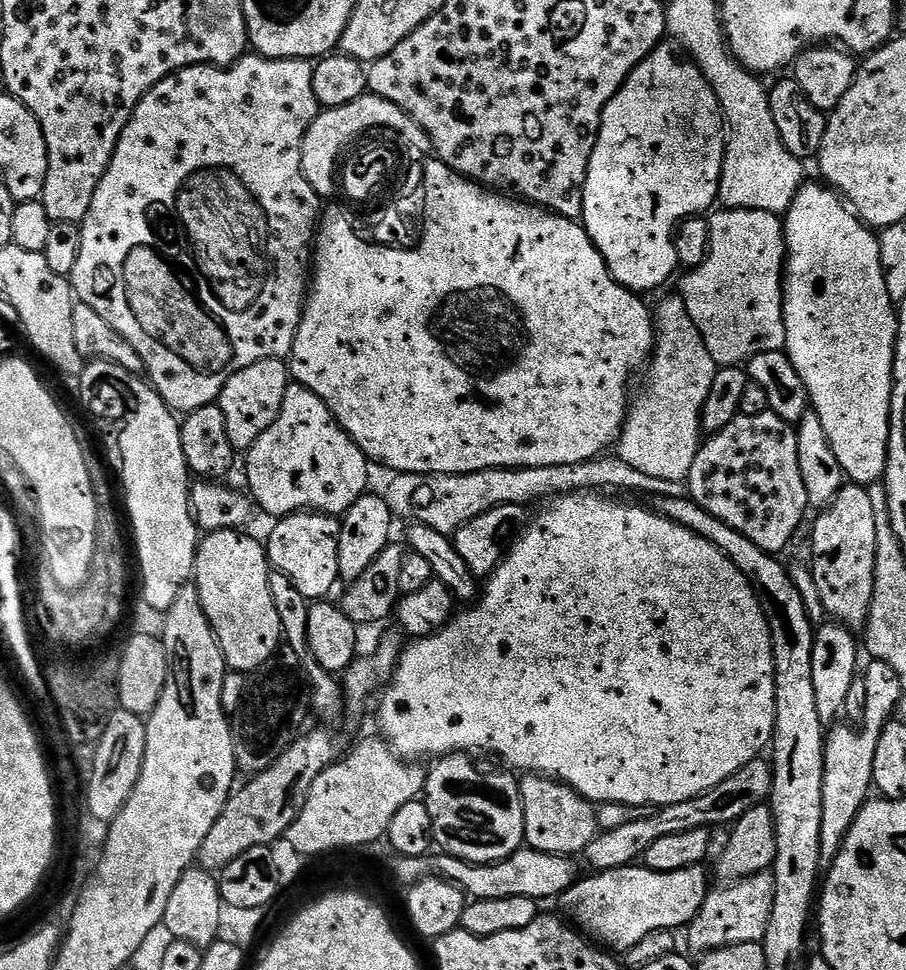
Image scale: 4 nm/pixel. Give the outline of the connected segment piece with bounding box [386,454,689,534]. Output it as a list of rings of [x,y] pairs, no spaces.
[[[601,454],[594,460],[574,462],[570,466],[534,466],[533,468],[487,468],[481,472],[467,472],[457,476],[436,476],[432,472],[401,472],[391,477],[386,499],[393,517],[404,519],[404,522],[430,526],[430,530],[438,530],[445,534],[455,534],[459,528],[466,526],[470,518],[478,518],[478,514],[486,514],[486,510],[494,510],[507,504],[531,506],[535,500],[565,496],[568,492],[590,492],[605,490],[604,488],[625,488],[628,492],[645,492],[649,498],[682,498],[688,496],[688,485],[684,482],[666,482],[662,478],[650,478],[650,474],[642,474],[634,470],[634,466],[626,466],[615,454]]]

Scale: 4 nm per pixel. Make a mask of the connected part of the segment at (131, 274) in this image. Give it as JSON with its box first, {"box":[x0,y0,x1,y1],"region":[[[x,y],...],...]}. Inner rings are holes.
{"box":[70,54,322,414],"region":[[[245,54],[236,63],[227,66],[193,64],[192,67],[184,68],[181,72],[174,72],[162,82],[158,82],[140,99],[138,106],[133,110],[132,116],[128,120],[127,126],[122,130],[120,141],[117,142],[116,149],[112,155],[112,161],[108,163],[104,177],[98,182],[97,189],[94,190],[93,201],[90,202],[89,212],[80,224],[82,250],[78,250],[78,262],[74,262],[74,270],[70,277],[73,293],[78,297],[79,303],[98,310],[98,314],[102,314],[102,318],[106,318],[106,322],[110,322],[110,326],[114,326],[114,330],[118,330],[118,334],[122,334],[122,338],[126,338],[126,342],[130,342],[130,346],[134,346],[134,350],[138,350],[138,354],[144,363],[144,372],[147,379],[152,387],[155,388],[156,393],[164,399],[165,404],[177,414],[187,414],[207,404],[217,403],[220,398],[220,392],[226,386],[226,382],[238,370],[242,370],[246,366],[254,366],[254,362],[279,360],[292,355],[294,338],[298,334],[300,319],[304,317],[306,297],[310,291],[310,265],[314,260],[314,237],[317,235],[318,221],[322,216],[321,197],[317,196],[316,191],[312,189],[302,170],[304,136],[307,134],[309,126],[316,121],[316,117],[322,111],[320,103],[317,102],[314,94],[312,69],[313,65],[307,60],[269,60],[268,57],[259,54]]]}

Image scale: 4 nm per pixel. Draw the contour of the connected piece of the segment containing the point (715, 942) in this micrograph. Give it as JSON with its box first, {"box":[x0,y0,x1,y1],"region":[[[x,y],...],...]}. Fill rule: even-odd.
{"box":[686,871,774,954],"region":[[[771,871],[733,880],[720,887],[724,888],[713,887],[709,891],[698,914],[686,926],[688,944],[696,954],[739,944],[759,944],[766,934],[766,922],[770,922],[770,910],[774,910],[774,878]]]}

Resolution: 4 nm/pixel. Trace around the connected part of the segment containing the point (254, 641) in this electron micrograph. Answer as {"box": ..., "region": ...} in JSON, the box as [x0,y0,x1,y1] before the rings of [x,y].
{"box":[194,530,282,674],"region":[[[244,530],[210,532],[196,545],[196,570],[194,583],[202,610],[212,627],[213,634],[220,644],[225,665],[233,672],[251,674],[264,667],[277,655],[276,647],[282,644],[278,610],[270,598],[270,565],[265,545],[260,544]]]}

